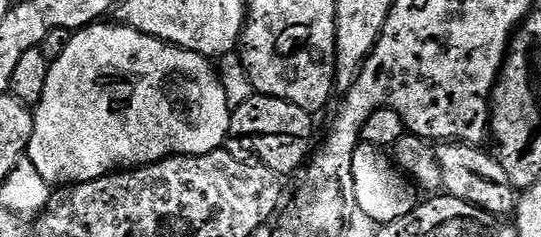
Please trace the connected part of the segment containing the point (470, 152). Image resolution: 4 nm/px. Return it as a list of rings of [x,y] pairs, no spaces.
[[[448,141],[436,148],[435,154],[441,163],[443,189],[450,196],[468,201],[478,209],[489,211],[496,217],[506,218],[515,212],[517,190],[509,175],[505,175],[505,167],[501,167],[498,157],[488,150],[487,154],[485,150],[479,148],[483,147],[461,141]]]

